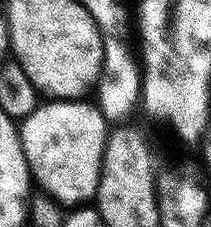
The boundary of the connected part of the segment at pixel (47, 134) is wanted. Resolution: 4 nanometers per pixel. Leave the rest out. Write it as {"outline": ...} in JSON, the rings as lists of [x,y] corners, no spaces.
{"outline":[[[48,100],[45,103],[45,106],[44,103],[37,105],[36,110],[23,118],[18,126],[22,152],[26,156],[31,181],[35,185],[37,182],[40,185],[37,187],[43,193],[49,198],[55,198],[65,207],[72,208],[77,204],[91,203],[96,197],[109,123],[102,116],[99,106],[88,100]]]}

